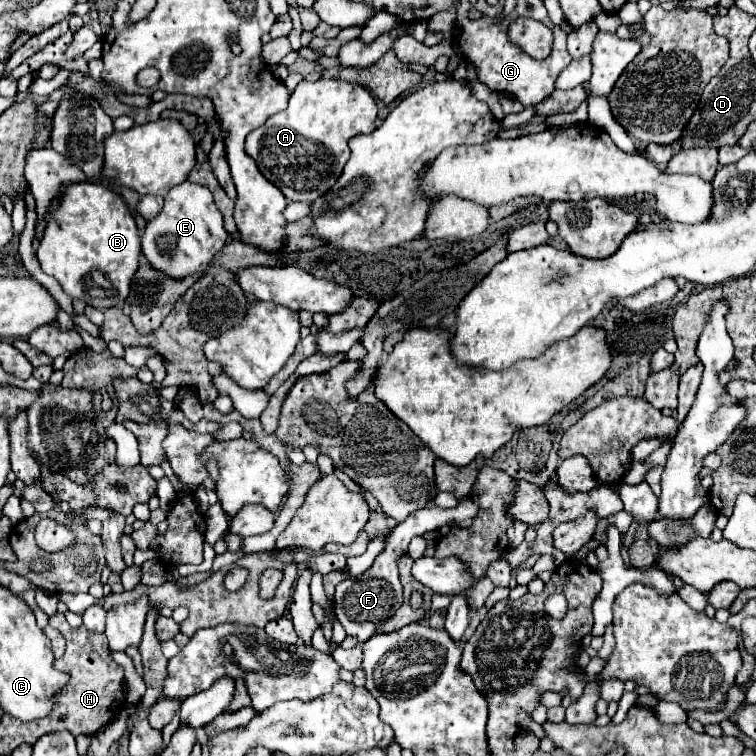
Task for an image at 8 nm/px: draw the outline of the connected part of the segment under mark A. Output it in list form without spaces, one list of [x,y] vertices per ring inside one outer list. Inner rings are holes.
[[[318,78],[314,82],[302,80],[296,90],[290,94],[288,108],[284,112],[274,114],[272,118],[266,120],[264,126],[256,128],[248,138],[246,138],[246,152],[256,160],[258,170],[264,174],[266,180],[270,180],[276,188],[282,190],[282,194],[292,200],[292,202],[314,202],[320,198],[326,190],[332,188],[332,184],[338,180],[342,174],[344,164],[350,158],[350,148],[348,140],[358,134],[372,132],[376,128],[376,102],[372,94],[360,86],[352,84],[340,78]]]

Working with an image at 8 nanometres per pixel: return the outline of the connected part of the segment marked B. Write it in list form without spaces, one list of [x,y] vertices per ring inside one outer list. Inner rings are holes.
[[[78,182],[66,188],[60,208],[56,210],[56,214],[48,218],[48,228],[44,232],[44,238],[40,240],[36,256],[38,256],[42,270],[54,276],[60,282],[62,290],[72,300],[84,300],[88,306],[98,308],[98,310],[122,308],[130,294],[132,276],[138,270],[140,236],[138,236],[136,222],[126,202],[120,198],[120,194],[108,190],[108,186],[102,186],[102,184]]]

